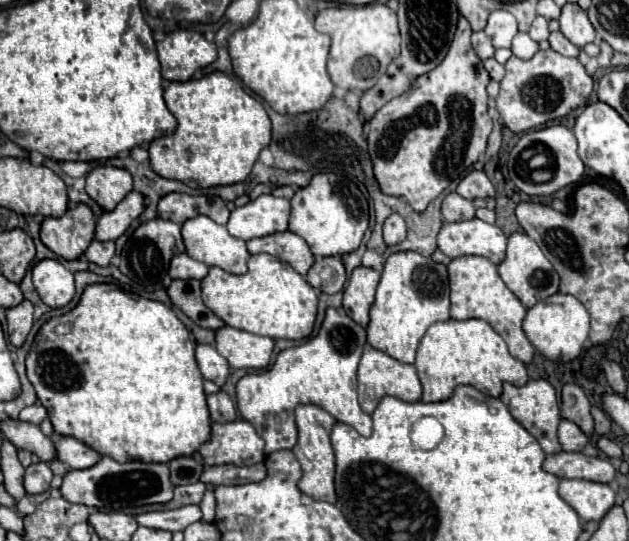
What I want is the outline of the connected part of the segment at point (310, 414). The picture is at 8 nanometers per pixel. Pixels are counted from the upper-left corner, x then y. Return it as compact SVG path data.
M298 404L296 406L296 426L298 426L298 442L294 446L294 456L302 466L302 478L298 488L314 500L336 502L334 492L334 450L330 446L330 430L336 424L336 418L328 414L324 408L316 404Z

